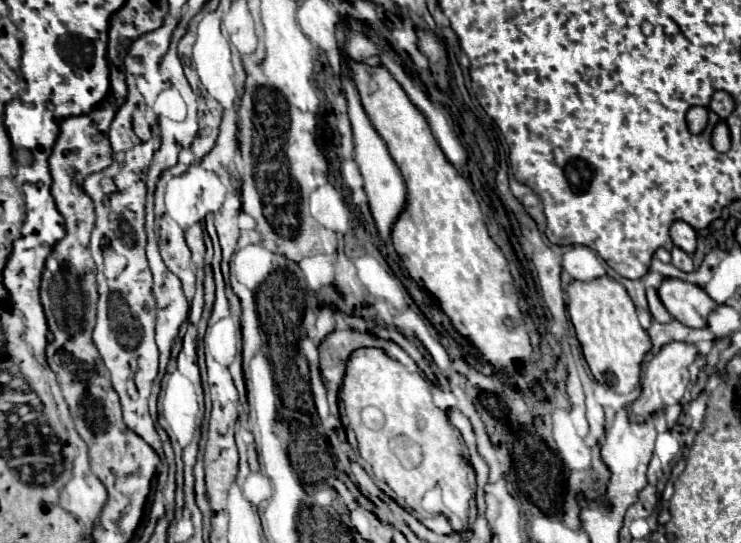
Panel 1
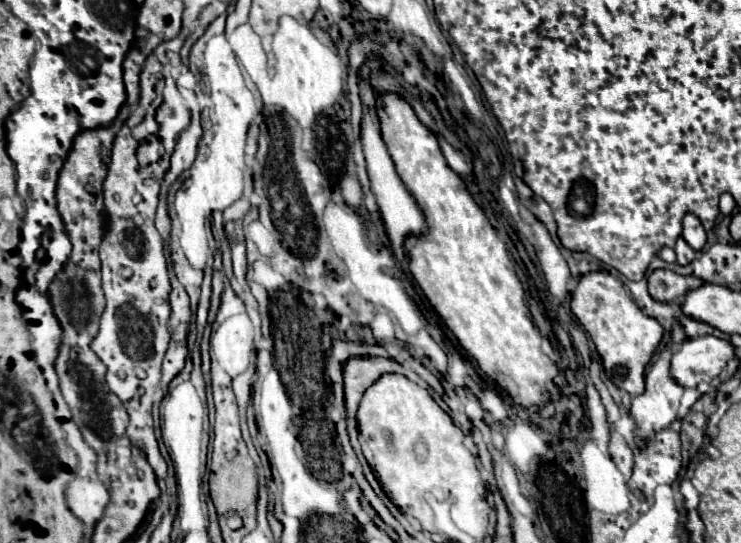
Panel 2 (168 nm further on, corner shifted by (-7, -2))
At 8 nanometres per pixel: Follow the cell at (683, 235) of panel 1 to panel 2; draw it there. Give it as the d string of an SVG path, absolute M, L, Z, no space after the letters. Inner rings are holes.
M687 214L683 218L683 238L695 252L699 252L705 246L705 230L699 218L695 218L695 214Z

